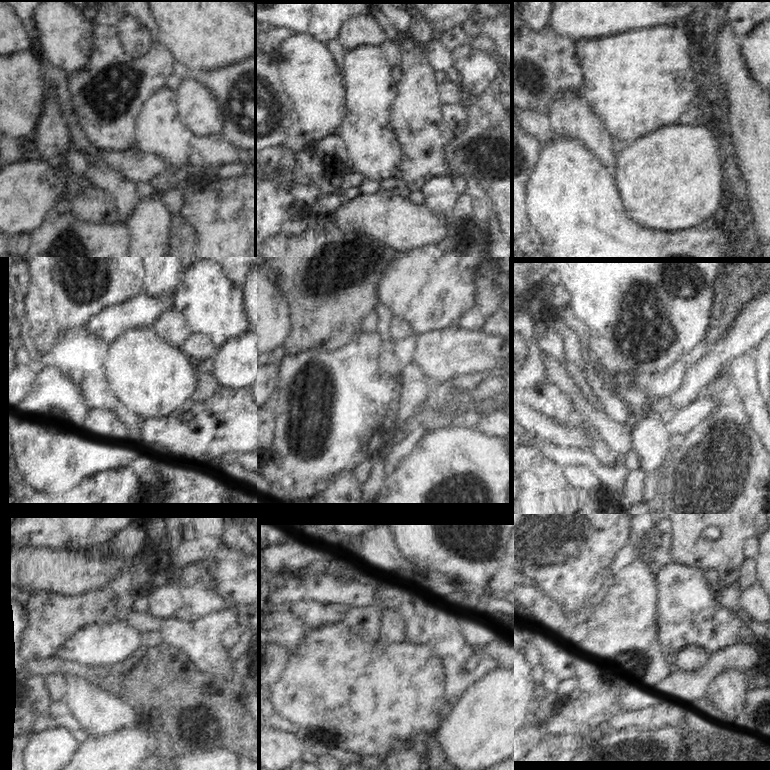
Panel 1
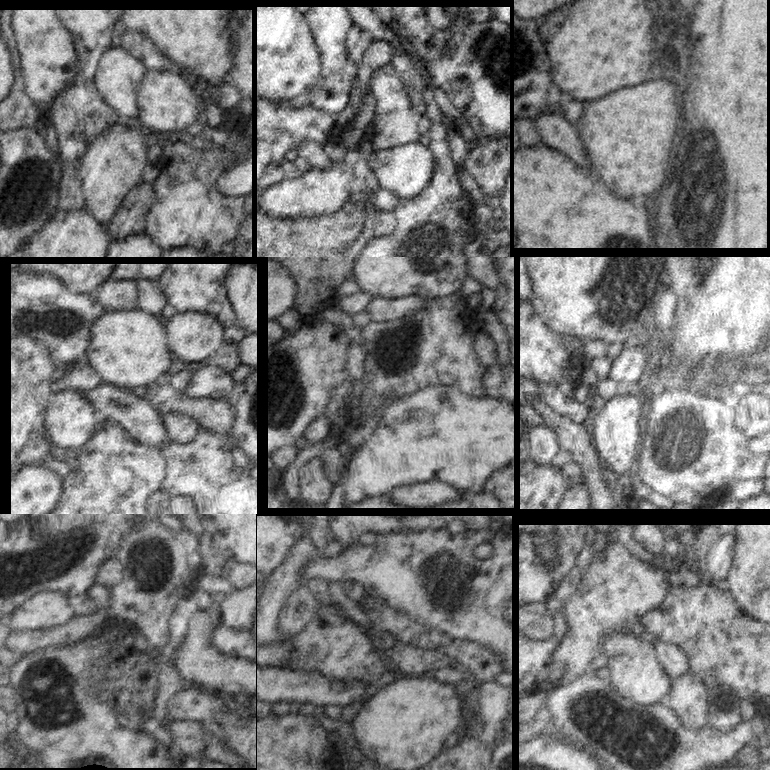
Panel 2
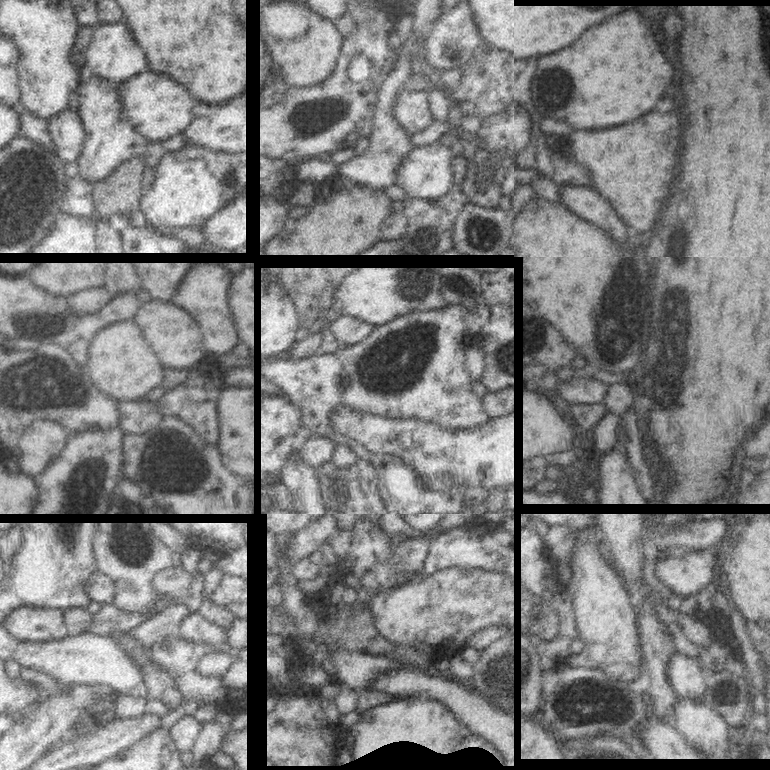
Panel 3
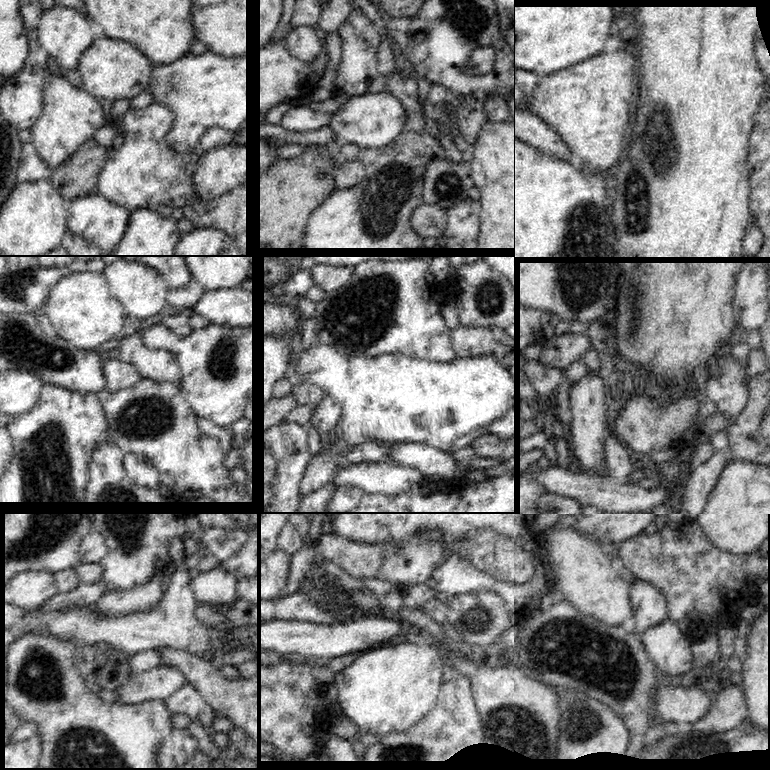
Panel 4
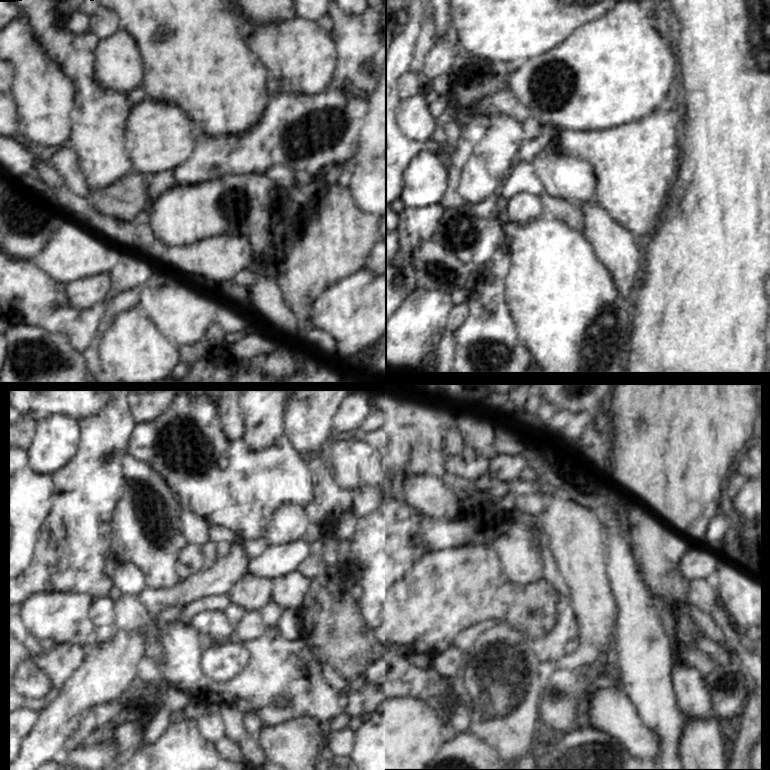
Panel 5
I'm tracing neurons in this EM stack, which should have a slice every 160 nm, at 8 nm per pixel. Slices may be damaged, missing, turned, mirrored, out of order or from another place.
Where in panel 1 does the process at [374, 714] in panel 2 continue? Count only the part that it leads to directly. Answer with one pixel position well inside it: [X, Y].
[494, 719]

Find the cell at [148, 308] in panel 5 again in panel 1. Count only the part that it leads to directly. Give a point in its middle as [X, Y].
[241, 363]

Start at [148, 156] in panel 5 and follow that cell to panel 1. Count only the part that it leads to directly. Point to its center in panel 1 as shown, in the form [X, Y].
[198, 108]

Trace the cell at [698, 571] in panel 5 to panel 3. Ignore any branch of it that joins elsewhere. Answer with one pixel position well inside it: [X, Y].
[687, 574]

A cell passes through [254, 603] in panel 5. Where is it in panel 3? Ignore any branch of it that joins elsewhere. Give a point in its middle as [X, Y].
[231, 589]

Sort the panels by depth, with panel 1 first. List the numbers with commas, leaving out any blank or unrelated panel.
1, 2, 4, 3, 5

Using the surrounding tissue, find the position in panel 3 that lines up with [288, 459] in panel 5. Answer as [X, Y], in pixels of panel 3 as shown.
[274, 479]

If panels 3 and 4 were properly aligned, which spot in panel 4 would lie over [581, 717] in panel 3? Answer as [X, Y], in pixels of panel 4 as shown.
[556, 667]

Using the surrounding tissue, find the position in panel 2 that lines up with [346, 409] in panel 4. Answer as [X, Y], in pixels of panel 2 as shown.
[379, 444]

